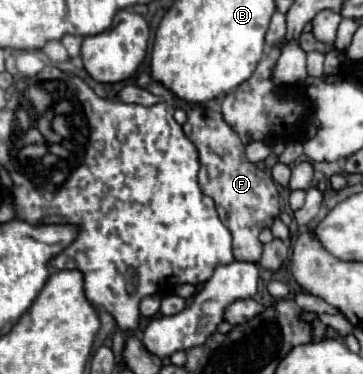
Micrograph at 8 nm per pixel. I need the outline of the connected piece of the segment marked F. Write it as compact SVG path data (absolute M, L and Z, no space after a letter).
M195 106L187 112L183 130L199 152L199 186L205 196L213 198L219 220L233 236L235 260L257 262L263 248L259 242L259 232L269 228L279 216L279 192L273 178L245 158L243 142L239 142L235 130L227 126L221 112L207 110L205 106Z

